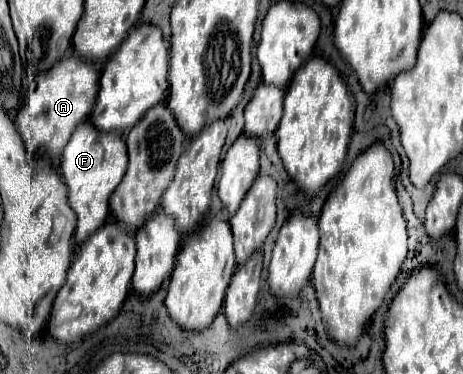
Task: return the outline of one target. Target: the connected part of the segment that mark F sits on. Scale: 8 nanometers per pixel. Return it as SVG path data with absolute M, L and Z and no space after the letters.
M88 121L82 123L74 133L70 143L62 155L62 175L68 185L68 203L76 213L76 243L86 241L98 225L104 225L108 217L108 199L122 181L128 167L128 151L122 137L114 137L112 133L100 135Z

